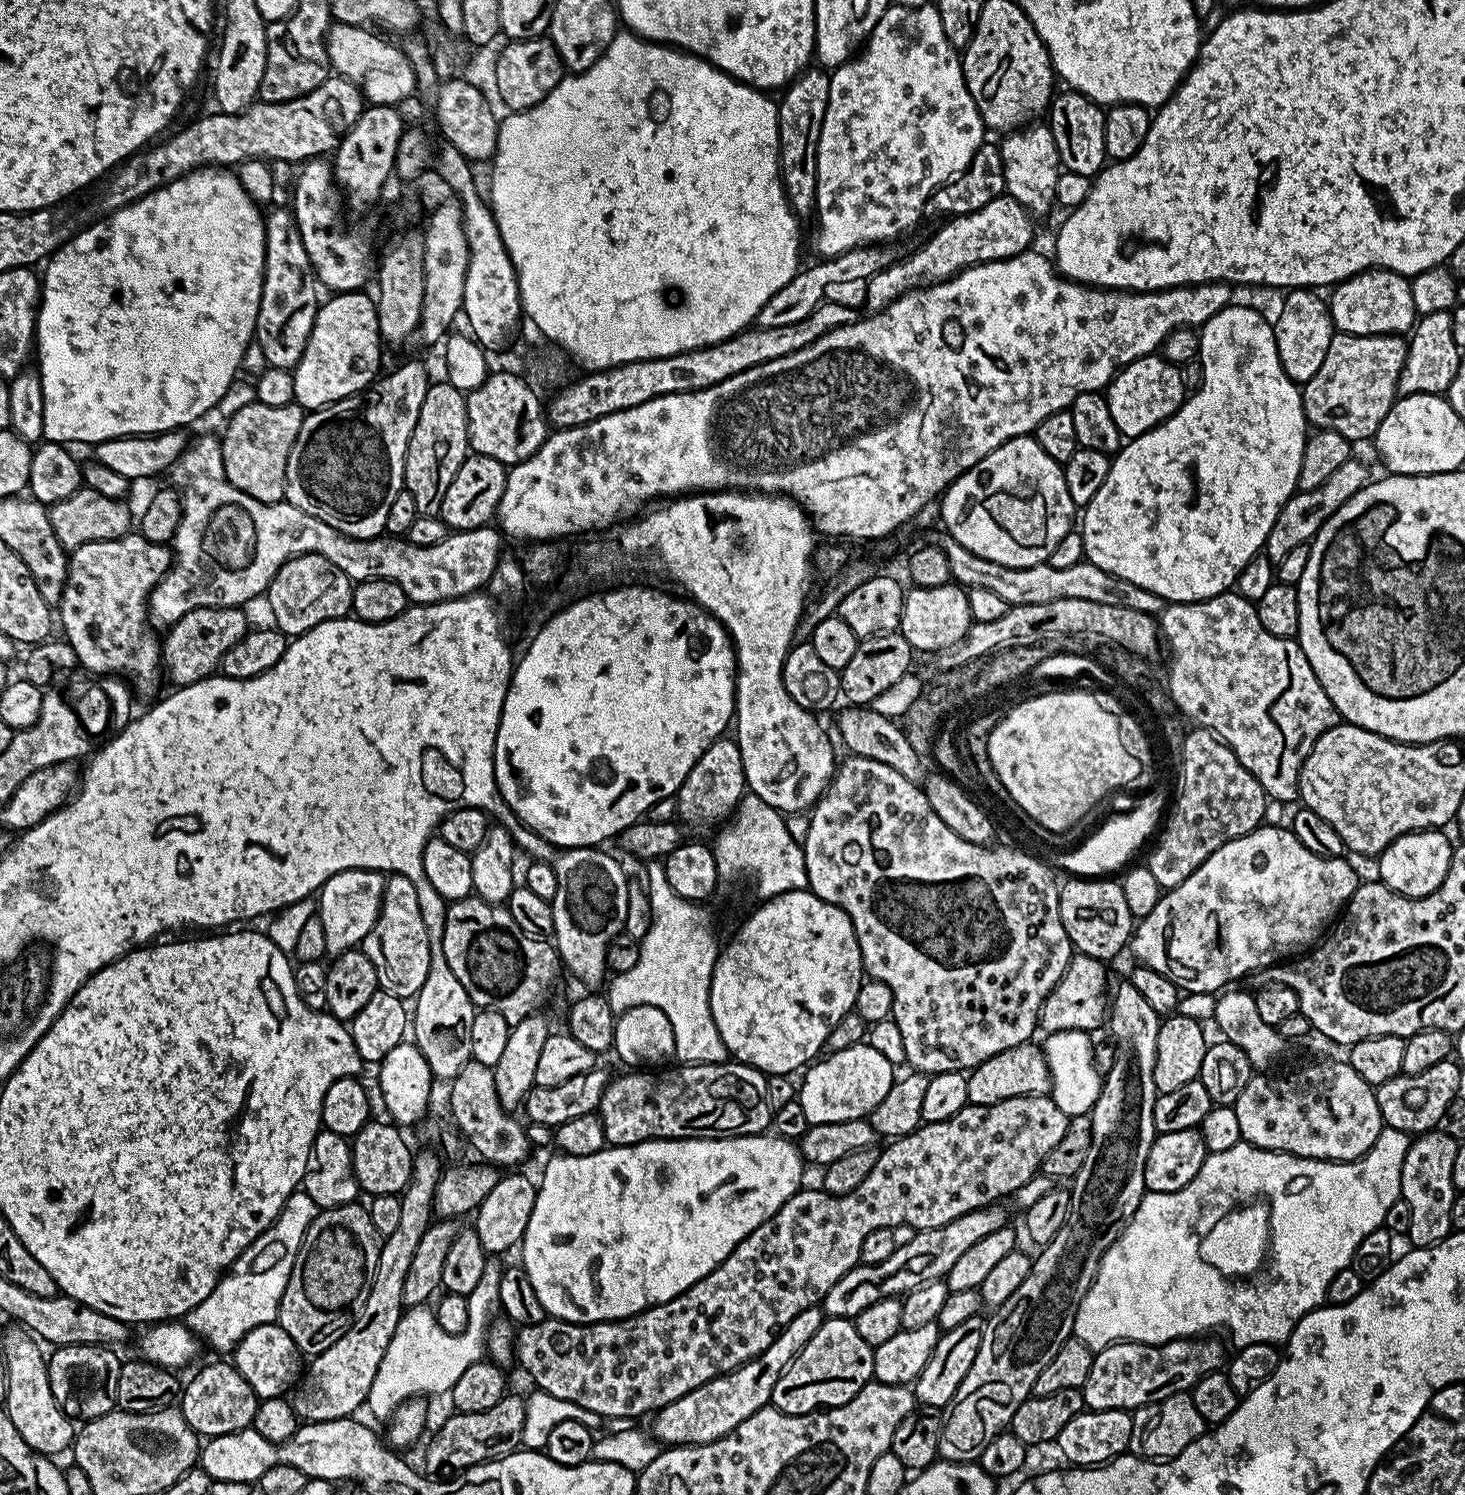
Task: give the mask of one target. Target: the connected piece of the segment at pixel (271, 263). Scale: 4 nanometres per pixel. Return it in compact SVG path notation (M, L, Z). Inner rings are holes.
M273 207L266 216L266 258L264 259L264 281L262 282L262 298L258 306L256 319L255 347L260 347L264 355L264 364L269 368L295 369L302 358L302 350L306 350L306 342L310 342L310 330L314 330L314 318L318 307L316 288L318 281L312 270L310 254L306 254L306 246L302 246L302 234L296 225L296 214L291 207Z

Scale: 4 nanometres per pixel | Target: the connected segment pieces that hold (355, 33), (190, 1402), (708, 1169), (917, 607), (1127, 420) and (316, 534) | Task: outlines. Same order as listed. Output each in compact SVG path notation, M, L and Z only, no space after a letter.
M333 23L328 30L328 62L331 71L338 76L344 76L350 82L359 84L365 101L369 105L386 104L389 106L400 106L400 103L416 92L416 75L406 58L403 47L391 44L383 35L377 34L371 27L346 26L345 24Z
M226 1362L206 1365L189 1383L185 1383L178 1398L180 1413L186 1418L187 1424L204 1438L241 1432L251 1427L254 1414L257 1413L259 1397L234 1364Z
M775 1134L759 1136L731 1136L725 1140L647 1140L630 1146L606 1146L598 1154L585 1156L565 1156L555 1154L544 1168L544 1177L538 1180L534 1210L526 1226L526 1234L519 1245L519 1263L538 1294L545 1313L553 1320L565 1320L575 1324L597 1324L603 1320L624 1320L627 1316L637 1316L648 1308L670 1302L678 1298L694 1282L706 1278L729 1256L752 1231L766 1222L783 1206L795 1192L801 1191L800 1179L806 1165L800 1158L800 1149L793 1141Z
M953 582L933 588L912 586L904 593L902 618L898 631L917 653L935 654L943 648L952 648L958 642L962 642L962 638L973 623L968 593L959 584Z
M1153 354L1130 362L1116 373L1108 383L1106 395L1114 426L1118 426L1121 437L1146 434L1180 409L1186 399L1186 389L1179 372L1179 367L1164 359L1163 355Z
M200 436L191 441L187 450L178 458L178 462L170 469L171 483L180 493L180 509L182 518L178 522L178 530L171 540L174 549L172 566L168 573L156 583L156 589L148 597L148 610L153 625L170 626L178 622L190 610L199 608L238 608L248 606L255 596L263 597L267 593L274 574L290 558L302 554L322 554L322 558L330 558L342 574L346 574L353 582L362 580L393 580L406 590L412 604L433 604L443 600L453 600L479 593L488 585L498 562L502 558L500 540L502 536L495 527L485 526L452 532L442 542L434 546L414 546L407 538L398 536L375 536L369 540L359 540L353 536L334 530L334 526L326 526L326 522L314 518L314 514L306 514L306 510L298 510L298 506L281 502L267 504L258 502L258 498L250 498L250 494L242 494L238 486L234 486L226 478L226 470L222 466L222 446L217 437Z

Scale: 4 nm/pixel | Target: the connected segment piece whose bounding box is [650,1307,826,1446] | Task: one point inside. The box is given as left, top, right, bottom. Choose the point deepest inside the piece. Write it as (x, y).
(710, 1411)

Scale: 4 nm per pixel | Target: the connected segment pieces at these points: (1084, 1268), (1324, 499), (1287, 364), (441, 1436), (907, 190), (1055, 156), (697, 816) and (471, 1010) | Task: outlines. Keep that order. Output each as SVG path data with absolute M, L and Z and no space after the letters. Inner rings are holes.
M1124 982L1117 990L1116 997L1111 997L1110 1004L1106 1028L1112 1031L1110 1040L1116 1050L1114 1066L1103 1077L1098 1102L1094 1102L1090 1113L1092 1137L1082 1168L1070 1180L1072 1197L1066 1222L1062 1222L1062 1230L1054 1234L1050 1243L1037 1251L1040 1253L1035 1253L1030 1274L1026 1274L1026 1282L1022 1282L1022 1286L1018 1286L1018 1290L1014 1290L1014 1294L1006 1298L1001 1308L991 1313L992 1320L990 1316L985 1323L982 1346L978 1346L974 1366L966 1370L966 1378L962 1378L962 1386L958 1386L943 1417L939 1459L953 1460L959 1464L979 1461L982 1450L986 1450L992 1439L1011 1425L1014 1410L1018 1410L1018 1406L1022 1406L1022 1402L1032 1395L1034 1378L1042 1374L1042 1370L1050 1363L1050 1358L1054 1358L1054 1354L1062 1350L1064 1343L1073 1339L1072 1327L1078 1314L1078 1306L1086 1290L1090 1290L1106 1250L1122 1234L1144 1197L1146 1154L1150 1154L1150 1146L1158 1135L1154 1126L1154 1102L1158 1095L1154 1086L1154 1050L1162 1016L1161 1013L1150 1010L1146 998L1142 998L1142 994L1138 994L1138 990L1134 990L1130 982Z
M1353 458L1342 462L1338 470L1330 474L1325 482L1314 490L1305 492L1297 490L1294 495L1282 506L1278 518L1274 518L1274 526L1270 526L1270 534L1266 538L1262 552L1269 557L1273 565L1280 564L1290 550L1299 544L1308 544L1313 536L1318 534L1318 530L1338 511L1343 504L1358 490L1362 490L1364 485L1369 483L1368 468L1359 458Z
M1293 288L1287 293L1280 313L1274 316L1276 329L1276 349L1282 362L1282 370L1294 383L1303 385L1314 374L1318 374L1318 366L1326 362L1326 350L1330 350L1330 342L1334 335L1332 315L1323 295L1306 288Z
M504 1395L498 1406L490 1406L490 1410L482 1410L478 1414L452 1414L433 1434L424 1452L424 1464L429 1468L427 1471L440 1478L451 1478L467 1468L485 1464L487 1460L500 1460L517 1451L521 1447L522 1426L526 1422L525 1397L512 1395Z
M902 2L889 3L888 9L882 14L882 18L878 18L878 22L874 26L874 30L869 34L866 43L863 45L862 51L853 56L852 59L846 63L841 64L839 68L835 69L829 75L828 81L830 82L830 98L826 102L826 118L822 118L822 134L818 138L818 146L816 147L816 206L814 209L814 221L816 220L816 248L821 253L821 257L827 258L830 256L841 256L843 252L849 252L855 248L860 248L863 244L883 244L885 242L895 241L895 236L900 236L903 232L908 232L920 220L920 215L924 212L924 207L929 207L932 199L932 192L936 188L940 188L943 184L948 183L950 180L955 180L957 176L961 176L966 170L966 166L970 166L970 162L974 158L974 154L980 148L981 144L986 140L986 129L984 127L984 119L980 116L978 106L974 102L974 98L970 94L970 90L964 81L964 66L962 63L961 53L954 47L950 46L950 42L946 38L945 32L942 30L942 18L938 18L938 10L935 3L925 2L922 6L911 8Z
M1032 122L1009 131L999 141L998 147L1004 159L1004 187L1033 217L1040 218L1056 204L1054 186L1058 182L1062 165L1058 146L1054 146L1054 134L1047 123Z
M721 738L700 755L698 762L694 762L694 770L686 774L686 782L682 782L682 786L676 791L676 816L685 825L686 823L719 825L721 821L735 813L736 805L745 794L740 747L736 745L735 739Z
M432 936L428 940L430 970L427 972L422 990L414 998L416 1006L414 1008L413 1005L412 1008L412 1038L419 1052L426 1058L433 1077L451 1080L461 1066L472 1057L471 1029L474 1026L477 1009L465 987L450 970L440 936Z

